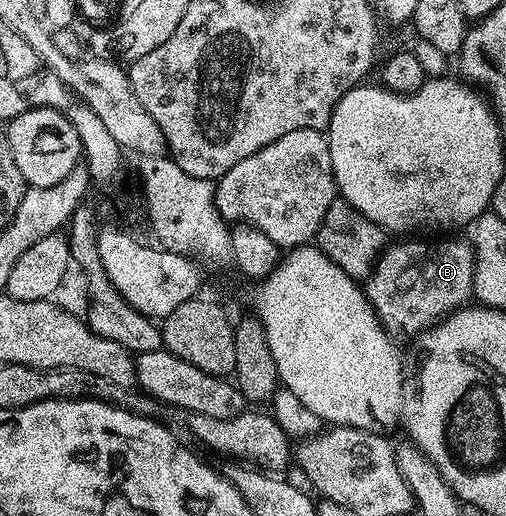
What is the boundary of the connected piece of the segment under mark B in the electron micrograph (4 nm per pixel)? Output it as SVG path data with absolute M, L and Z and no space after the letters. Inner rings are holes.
M399 240L396 241L399 242L396 246L388 245L380 254L379 261L365 279L365 293L384 330L404 330L407 334L412 333L411 335L430 330L454 310L462 310L472 301L475 252L466 240L447 241L451 240Z

